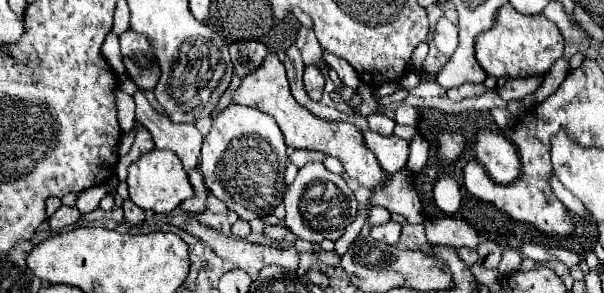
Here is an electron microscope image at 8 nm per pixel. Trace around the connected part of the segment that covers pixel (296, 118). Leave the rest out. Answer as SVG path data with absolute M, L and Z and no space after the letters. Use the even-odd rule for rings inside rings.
M270 52L270 56L264 58L264 62L256 70L252 70L248 76L244 76L240 80L240 86L232 94L232 102L252 106L252 108L260 108L262 112L274 116L288 146L318 150L318 152L336 156L342 162L346 174L356 178L362 186L372 190L378 182L388 180L388 174L382 172L380 164L376 164L376 156L372 156L372 152L368 152L368 148L366 148L366 144L360 136L360 130L354 124L322 120L294 100L292 92L288 88L288 78L286 78L284 64L278 60L278 56L274 52Z

